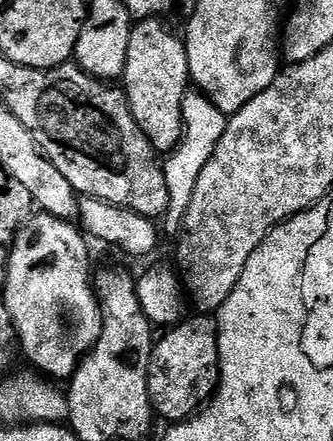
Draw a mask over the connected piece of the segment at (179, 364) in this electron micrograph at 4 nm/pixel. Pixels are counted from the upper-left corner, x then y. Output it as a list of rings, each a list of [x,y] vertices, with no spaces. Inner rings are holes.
[[[194,316],[198,318],[187,317],[185,320],[178,322],[177,325],[169,327],[165,331],[163,338],[159,337],[154,343],[154,351],[150,354],[150,367],[148,368],[148,392],[150,393],[151,407],[159,419],[163,418],[166,424],[173,424],[176,422],[185,422],[194,417],[211,398],[214,397],[214,391],[218,388],[218,323],[210,316]]]

